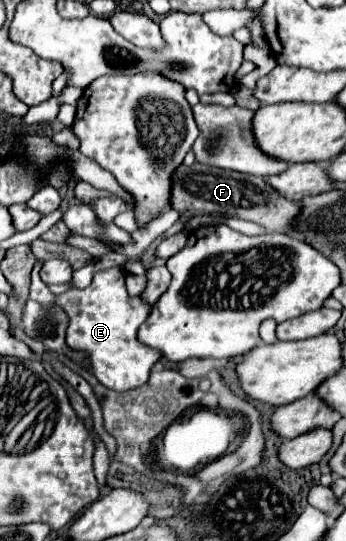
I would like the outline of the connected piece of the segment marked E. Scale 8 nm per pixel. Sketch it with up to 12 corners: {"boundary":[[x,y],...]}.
{"boundary":[[124,269],[54,295],[31,273],[29,299],[74,319],[66,343],[114,391],[144,385],[162,353],[138,341],[150,305]]}

